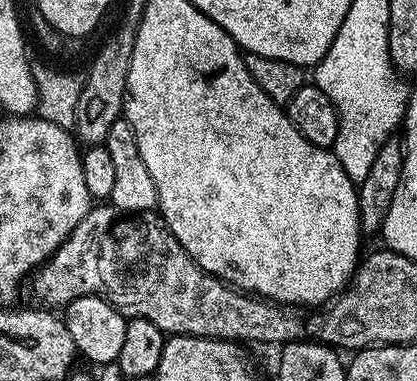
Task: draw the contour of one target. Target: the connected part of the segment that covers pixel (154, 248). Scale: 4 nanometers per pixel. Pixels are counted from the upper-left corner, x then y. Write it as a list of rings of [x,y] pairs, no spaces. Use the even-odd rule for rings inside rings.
[[[101,203],[99,206],[90,208],[88,215],[81,220],[79,227],[71,231],[71,235],[59,248],[54,251],[53,256],[36,270],[37,277],[37,297],[38,302],[44,303],[49,307],[64,307],[70,305],[77,297],[92,297],[97,294],[99,287],[101,289],[115,289],[115,305],[120,310],[125,310],[131,303],[135,305],[135,311],[141,311],[141,317],[151,323],[159,323],[162,333],[167,335],[180,335],[182,337],[216,337],[218,341],[232,341],[242,343],[241,341],[254,341],[261,345],[281,345],[284,341],[293,341],[296,337],[301,337],[305,333],[305,321],[297,317],[298,310],[288,305],[282,305],[276,301],[262,299],[256,295],[250,295],[244,291],[238,291],[234,286],[221,281],[218,277],[213,277],[210,273],[203,272],[198,266],[191,267],[191,255],[183,251],[183,247],[171,235],[171,231],[165,225],[165,222],[158,219],[155,227],[151,231],[141,231],[135,233],[133,239],[127,239],[115,261],[111,261],[111,271],[107,271],[109,261],[99,263],[99,257],[95,255],[99,239],[97,231],[107,229],[107,213],[113,209],[112,204]],[[127,261],[127,271],[119,271],[121,265]]]

